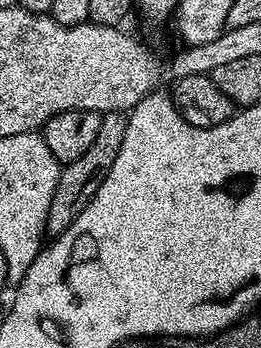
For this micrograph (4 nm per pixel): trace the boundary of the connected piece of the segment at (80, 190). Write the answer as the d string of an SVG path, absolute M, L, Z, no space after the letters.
M104 111L101 114L101 129L97 133L97 138L93 140L93 145L77 157L77 161L66 164L60 170L57 181L57 193L53 193L53 205L49 205L49 217L47 218L48 236L54 237L69 229L73 221L89 205L93 193L97 193L99 183L113 169L113 160L117 158L117 153L121 149L121 141L125 141L125 129L127 128L127 115L121 111Z

